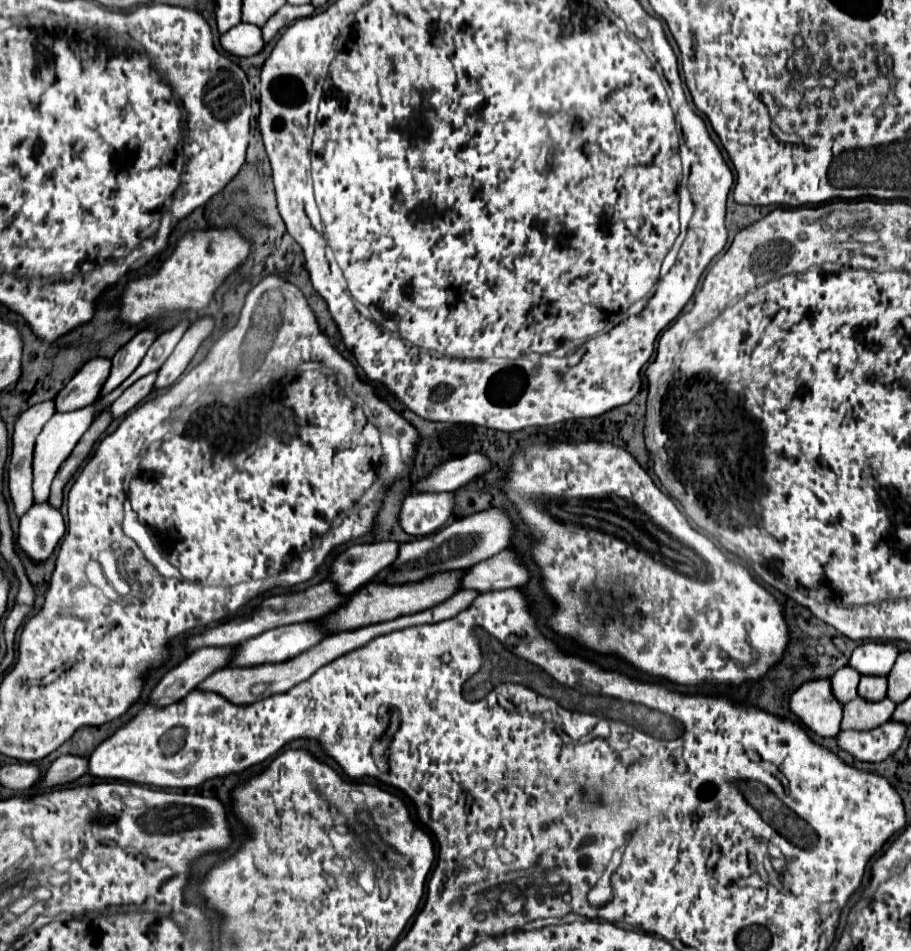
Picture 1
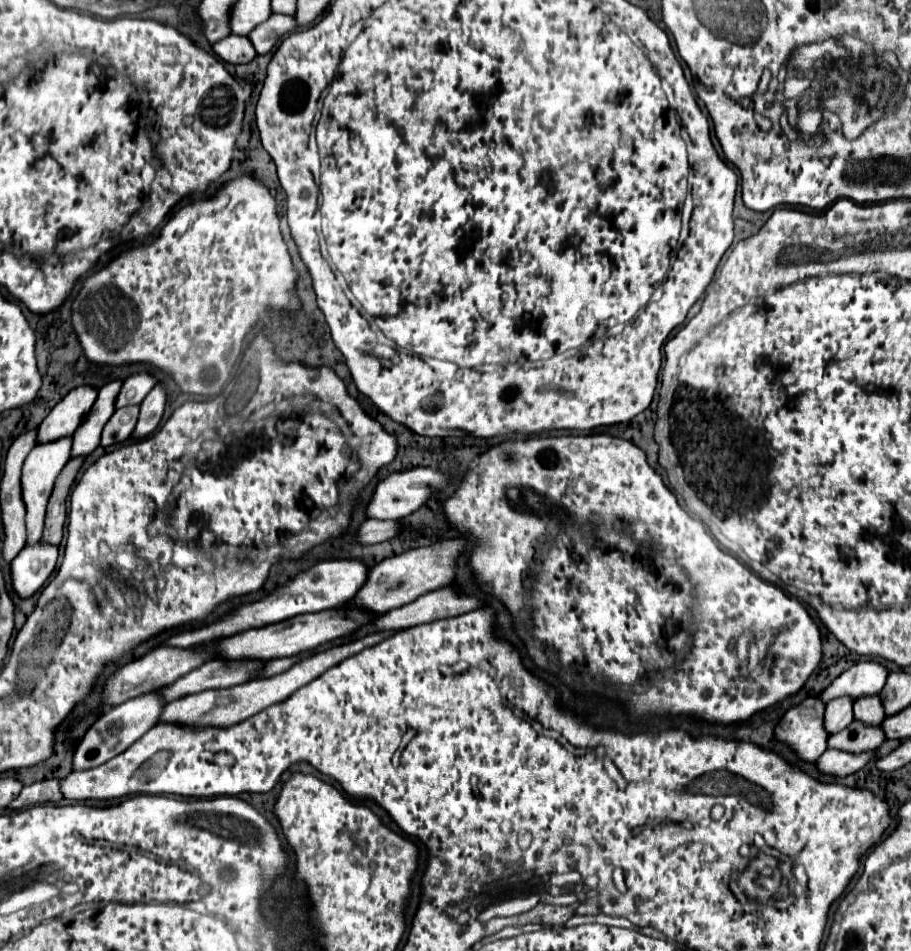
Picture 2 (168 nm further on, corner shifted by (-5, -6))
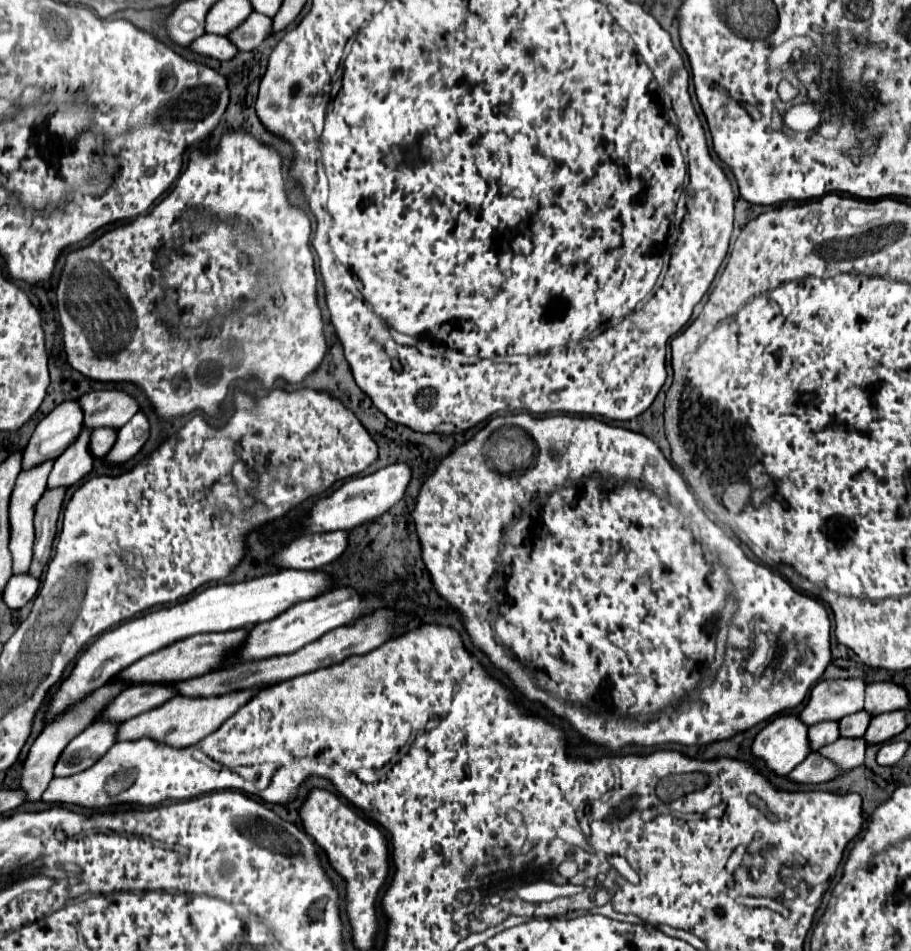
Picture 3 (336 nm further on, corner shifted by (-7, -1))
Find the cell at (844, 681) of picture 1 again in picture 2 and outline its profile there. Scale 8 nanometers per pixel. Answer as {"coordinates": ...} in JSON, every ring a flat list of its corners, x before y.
{"coordinates":[[833,700,825,708,825,730,837,734,853,722,853,700]]}

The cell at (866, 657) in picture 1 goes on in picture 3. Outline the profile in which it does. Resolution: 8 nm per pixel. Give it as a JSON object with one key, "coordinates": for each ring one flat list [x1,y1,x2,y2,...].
{"coordinates":[[859,677,853,679,825,679,819,681,809,697,809,703,801,711,801,721,815,725,819,721,839,721,845,715,863,709,867,683]]}

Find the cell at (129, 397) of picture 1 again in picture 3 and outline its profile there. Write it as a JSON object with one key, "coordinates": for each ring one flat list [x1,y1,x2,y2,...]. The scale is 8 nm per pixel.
{"coordinates":[[111,427,95,429,91,435,91,445,89,445,93,457,105,457,115,445,115,439,117,439,117,431,111,431]]}

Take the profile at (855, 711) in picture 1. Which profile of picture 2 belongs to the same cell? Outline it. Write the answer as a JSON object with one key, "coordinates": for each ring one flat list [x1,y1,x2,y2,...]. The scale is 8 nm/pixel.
{"coordinates":[[855,720,853,724,849,724,849,728,845,728,845,732,837,736,829,736,827,748,837,748,851,754,863,754,863,752,877,750,883,740,885,740,885,734,881,732,879,726,865,728,865,724,857,724]]}

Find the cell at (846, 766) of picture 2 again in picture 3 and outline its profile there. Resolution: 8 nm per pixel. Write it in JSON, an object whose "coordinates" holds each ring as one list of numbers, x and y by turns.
{"coordinates":[[811,753,799,767,789,773,789,779,797,783,825,783,841,775,843,771,835,769,833,763,829,763,829,759,825,759,821,753]]}

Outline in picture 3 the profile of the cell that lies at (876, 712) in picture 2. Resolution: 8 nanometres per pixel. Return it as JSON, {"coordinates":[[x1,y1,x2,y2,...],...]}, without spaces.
{"coordinates":[[857,711,855,715,847,715,847,719,839,721,841,727,841,737,863,737,867,727,869,727,871,715,867,715,867,711]]}

